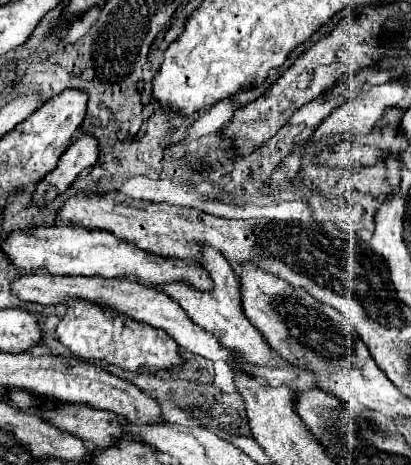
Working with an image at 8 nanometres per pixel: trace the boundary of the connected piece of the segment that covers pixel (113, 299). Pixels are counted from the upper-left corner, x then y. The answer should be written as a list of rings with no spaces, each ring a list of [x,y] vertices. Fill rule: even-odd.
[[[30,274],[30,276],[22,276],[20,280],[12,282],[12,292],[24,302],[36,302],[36,304],[46,304],[46,306],[48,304],[50,306],[58,306],[58,304],[66,306],[72,300],[86,300],[92,304],[102,304],[104,308],[108,308],[112,312],[118,312],[132,320],[166,330],[178,342],[178,346],[182,346],[190,352],[196,352],[208,360],[224,360],[228,364],[232,364],[236,360],[236,354],[228,352],[226,348],[220,348],[218,340],[214,340],[214,336],[210,332],[204,332],[202,328],[192,324],[192,320],[182,312],[182,308],[176,304],[176,300],[172,300],[170,296],[166,296],[164,292],[160,292],[156,288],[144,288],[142,284],[136,284],[130,280],[104,280],[104,278],[96,278],[96,276],[90,278],[90,276]]]

